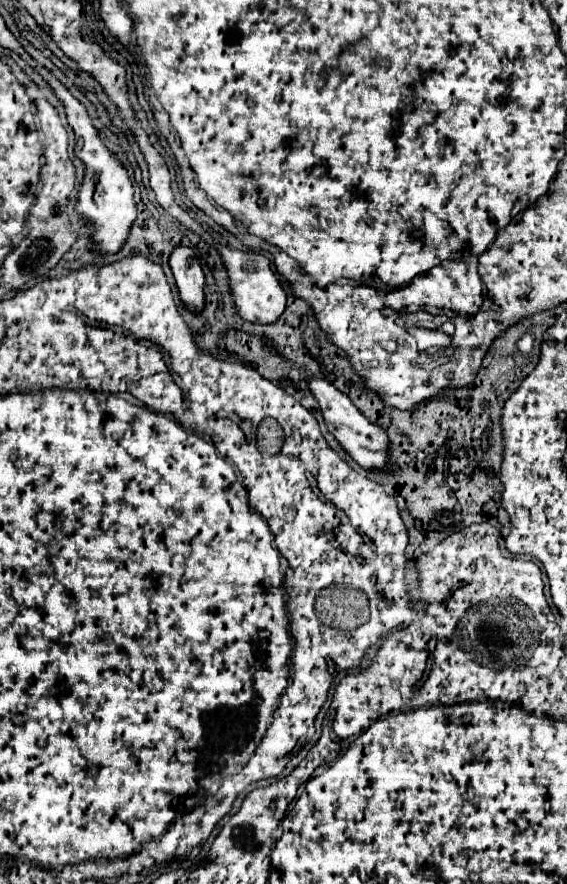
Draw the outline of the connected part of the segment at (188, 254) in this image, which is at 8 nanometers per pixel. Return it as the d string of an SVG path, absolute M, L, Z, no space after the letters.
M176 247L170 255L170 267L186 309L200 313L204 309L204 273L194 251L190 247Z

